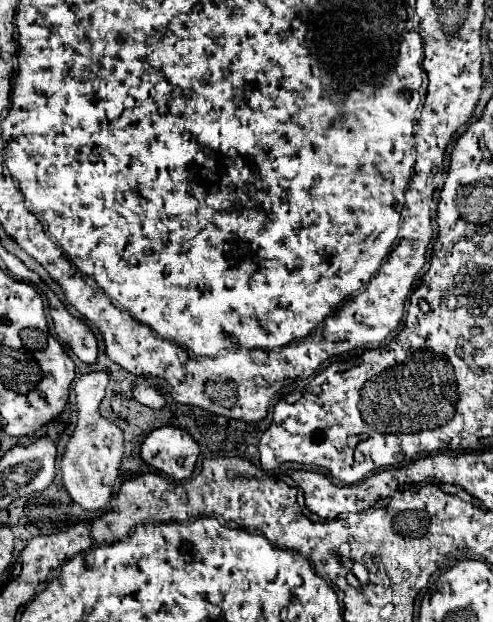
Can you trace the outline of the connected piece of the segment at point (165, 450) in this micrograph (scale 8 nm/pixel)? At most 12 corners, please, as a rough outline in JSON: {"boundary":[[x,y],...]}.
{"boundary":[[159,427],[141,457],[179,481],[193,473],[199,445],[185,429]]}

